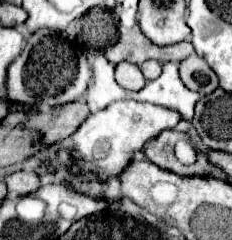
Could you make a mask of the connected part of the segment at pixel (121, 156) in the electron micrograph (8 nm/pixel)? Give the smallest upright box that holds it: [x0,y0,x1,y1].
[65,101,181,181]

